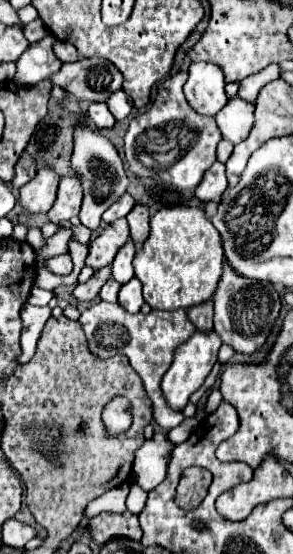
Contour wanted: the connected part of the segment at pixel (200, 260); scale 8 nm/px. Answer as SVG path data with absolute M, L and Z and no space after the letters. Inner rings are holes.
M134 205L126 219L132 241L140 245L134 257L134 271L144 285L144 301L152 309L188 309L210 301L218 287L218 277L222 277L224 251L216 227L200 207L166 207L150 219L146 205Z

